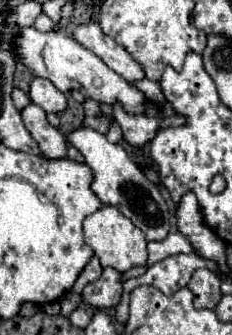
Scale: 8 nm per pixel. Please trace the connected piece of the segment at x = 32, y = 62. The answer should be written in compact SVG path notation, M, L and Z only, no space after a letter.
M22 27L20 35L16 39L16 53L18 59L30 69L32 75L44 77L54 83L62 93L78 89L84 97L92 97L98 103L114 103L122 101L124 109L132 115L142 113L144 109L144 93L134 89L126 79L122 79L118 73L108 69L102 59L98 59L92 51L86 51L82 45L78 45L66 31L50 31L40 33L34 27Z

